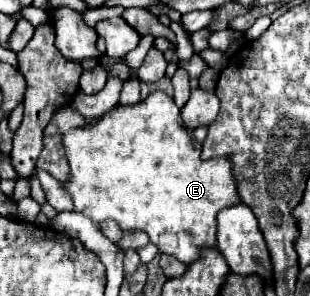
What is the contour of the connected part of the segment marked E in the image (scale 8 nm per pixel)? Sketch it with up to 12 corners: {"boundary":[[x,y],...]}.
{"boundary":[[163,91],[63,145],[93,223],[193,263],[241,203]]}

